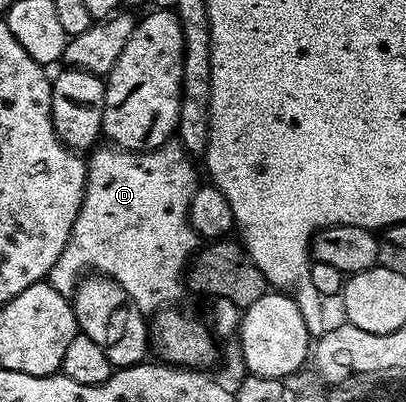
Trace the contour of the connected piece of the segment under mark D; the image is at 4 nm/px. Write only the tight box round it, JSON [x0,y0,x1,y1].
[49,143,197,301]

